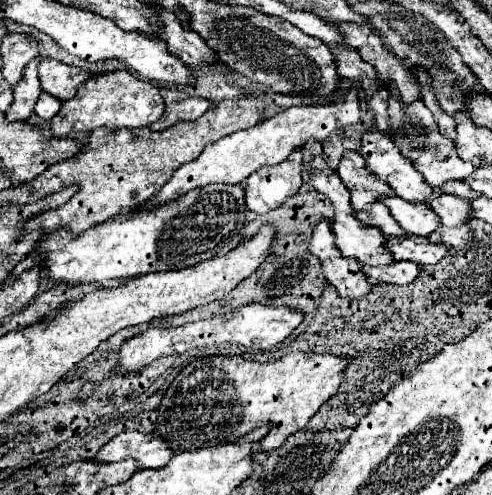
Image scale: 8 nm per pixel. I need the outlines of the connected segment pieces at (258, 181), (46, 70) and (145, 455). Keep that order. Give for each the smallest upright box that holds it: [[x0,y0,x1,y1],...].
[[246,149,302,213],[38,59,90,101],[94,431,172,469]]

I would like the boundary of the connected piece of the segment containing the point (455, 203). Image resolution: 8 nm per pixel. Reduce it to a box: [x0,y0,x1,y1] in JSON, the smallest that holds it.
[428,193,472,227]

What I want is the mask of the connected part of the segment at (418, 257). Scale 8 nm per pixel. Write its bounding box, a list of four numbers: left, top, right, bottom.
[388,235,448,265]

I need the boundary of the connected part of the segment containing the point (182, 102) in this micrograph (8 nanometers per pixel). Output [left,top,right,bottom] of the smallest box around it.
[162,89,210,127]

